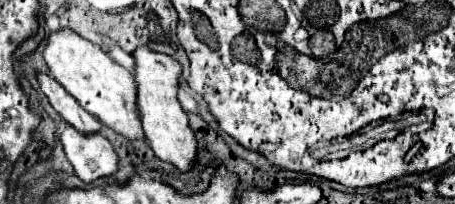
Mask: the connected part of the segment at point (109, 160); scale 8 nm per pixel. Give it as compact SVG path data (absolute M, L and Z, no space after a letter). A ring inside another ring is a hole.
M65 126L59 140L75 174L85 184L113 176L117 172L117 154L109 140L105 140L101 134L97 134L97 138L81 138L77 130Z

